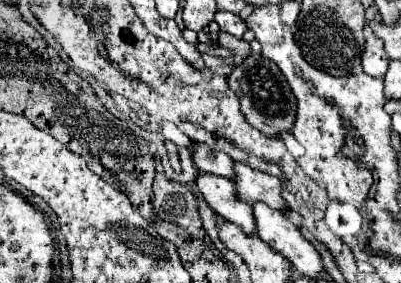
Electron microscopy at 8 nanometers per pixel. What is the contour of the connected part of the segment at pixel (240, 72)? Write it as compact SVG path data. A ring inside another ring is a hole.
M249 57L243 65L237 65L233 69L233 73L227 77L227 81L229 81L229 87L241 99L241 111L243 111L245 119L255 129L259 129L267 137L279 137L283 131L293 129L295 115L297 115L297 99L287 83L287 79L283 77L283 73L279 71L279 67L273 61L267 61L267 59L257 61L253 57Z

